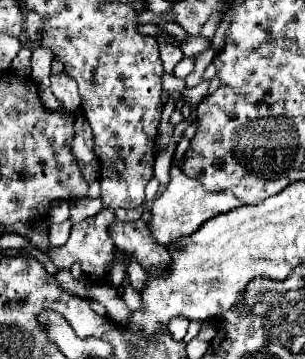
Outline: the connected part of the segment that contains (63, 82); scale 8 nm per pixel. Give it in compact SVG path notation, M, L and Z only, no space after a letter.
M63 73L51 75L51 91L61 101L63 109L75 113L81 107L81 99L79 99L79 93L77 93L75 81L67 79L67 75L63 75Z

